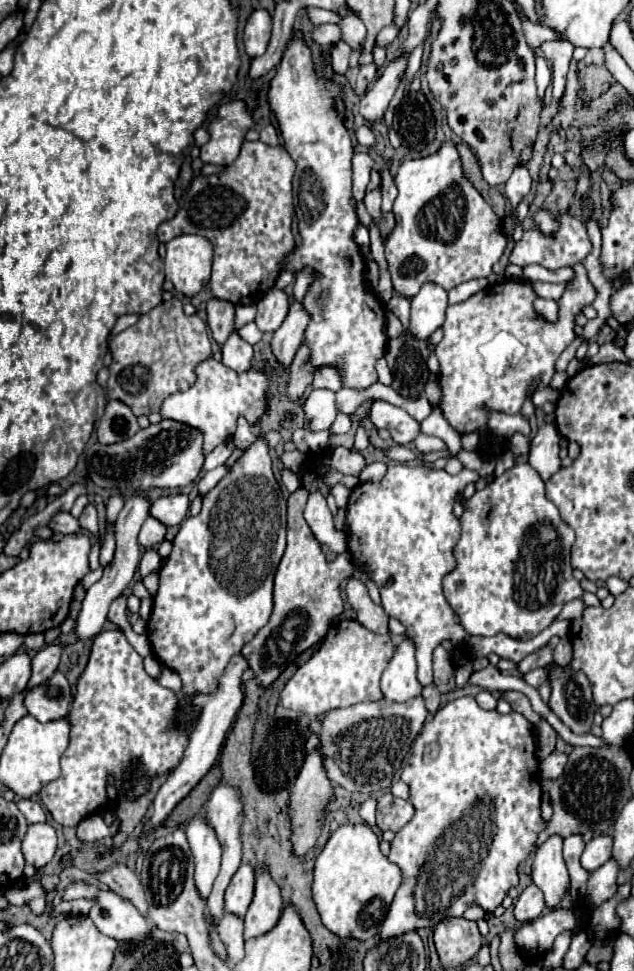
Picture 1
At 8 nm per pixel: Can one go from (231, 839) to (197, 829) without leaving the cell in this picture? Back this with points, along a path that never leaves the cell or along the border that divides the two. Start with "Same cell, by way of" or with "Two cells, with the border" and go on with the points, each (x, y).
Two cells, with the border (201, 814), (203, 819), (206, 819), (207, 823), (214, 829), (219, 843), (222, 844), (220, 871), (206, 902)

